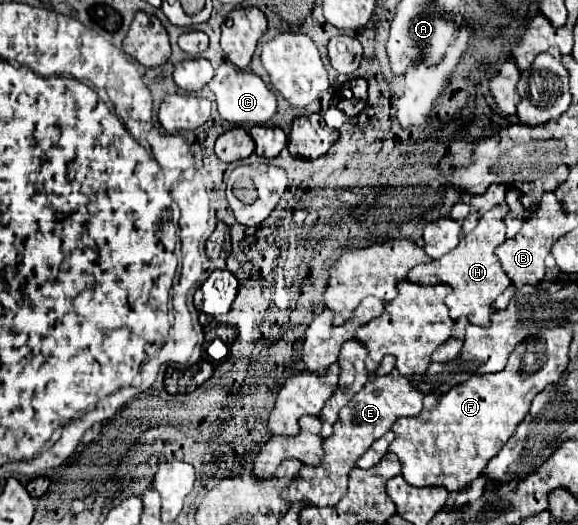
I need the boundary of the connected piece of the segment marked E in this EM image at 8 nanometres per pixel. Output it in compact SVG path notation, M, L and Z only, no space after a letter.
M384 375L370 379L342 409L334 427L334 433L324 439L324 455L322 463L318 467L304 465L296 479L282 491L282 497L286 503L298 503L306 501L316 507L332 507L344 497L346 483L348 483L348 471L356 465L356 461L366 453L366 449L380 439L386 431L390 431L392 423L398 417L418 415L422 411L422 399L424 395L418 393L408 379Z

